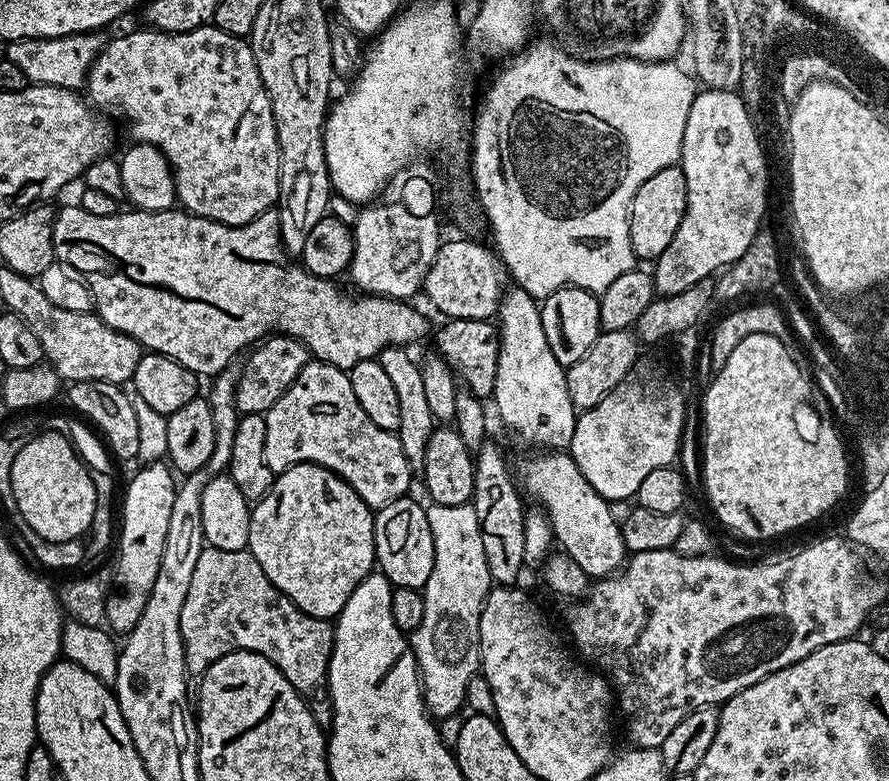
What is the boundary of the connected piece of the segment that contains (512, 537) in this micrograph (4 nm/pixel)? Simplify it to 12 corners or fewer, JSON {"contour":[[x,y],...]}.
{"contour":[[488,438],[475,453],[472,505],[493,581],[517,583],[523,495]]}

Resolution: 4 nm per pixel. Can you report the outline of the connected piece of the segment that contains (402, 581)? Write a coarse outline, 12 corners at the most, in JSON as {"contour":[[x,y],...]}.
{"contour":[[403,496],[375,513],[376,564],[393,588],[434,570],[427,507]]}

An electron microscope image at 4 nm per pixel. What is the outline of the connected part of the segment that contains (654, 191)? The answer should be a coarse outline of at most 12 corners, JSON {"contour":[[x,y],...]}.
{"contour":[[658,170],[634,194],[628,221],[637,261],[674,242],[686,174]]}

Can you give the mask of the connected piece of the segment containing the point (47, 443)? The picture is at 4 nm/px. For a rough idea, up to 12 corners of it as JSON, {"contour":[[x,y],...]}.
{"contour":[[33,435],[10,470],[43,540],[79,540],[96,484],[67,435]]}

